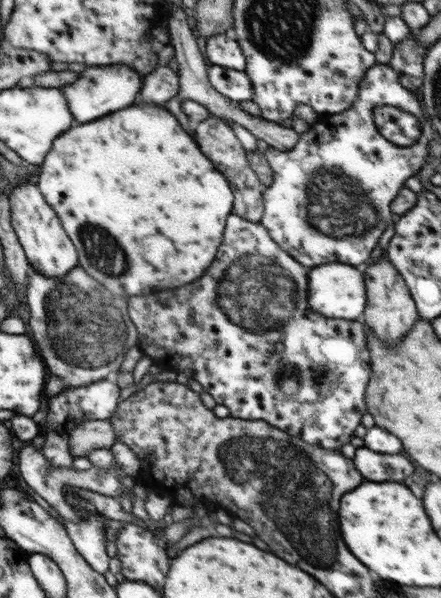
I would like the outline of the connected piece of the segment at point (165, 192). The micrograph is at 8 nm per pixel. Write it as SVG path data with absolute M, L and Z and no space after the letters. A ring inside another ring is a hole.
M153 104L129 105L87 125L75 125L52 143L36 184L76 247L78 265L89 276L103 283L111 293L131 297L149 291L161 279L171 279L171 287L181 287L205 273L221 245L225 221L233 207L233 191L167 108ZM153 235L167 237L175 247L171 267L167 265L165 271L159 271L141 255L143 239Z

